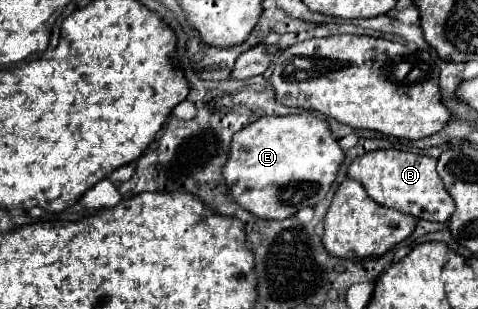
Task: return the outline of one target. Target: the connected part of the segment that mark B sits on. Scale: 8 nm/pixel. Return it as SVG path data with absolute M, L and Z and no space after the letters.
M377 149L355 159L349 167L349 177L363 183L369 197L381 205L387 205L403 213L411 213L417 219L447 221L455 211L455 201L443 187L435 167L435 157L413 155L399 149Z

